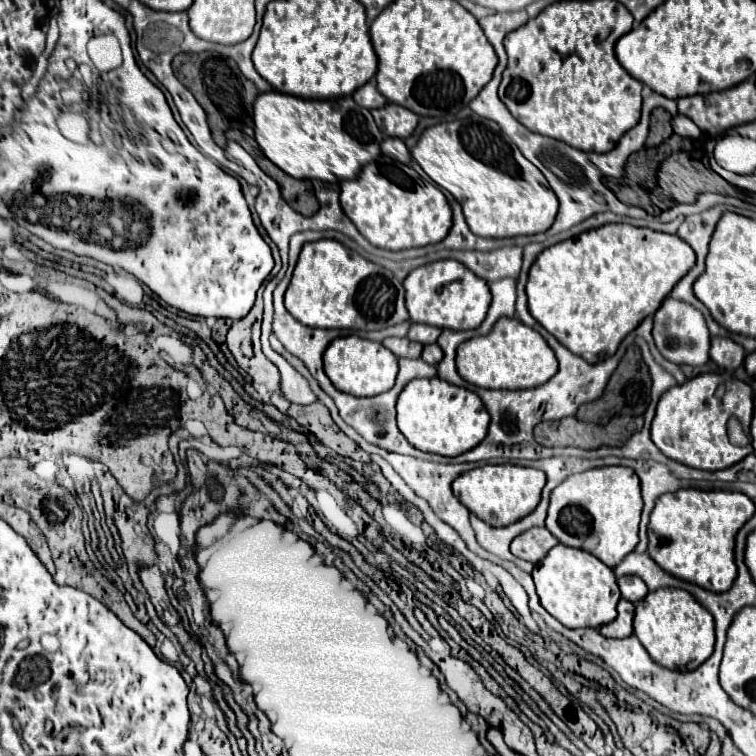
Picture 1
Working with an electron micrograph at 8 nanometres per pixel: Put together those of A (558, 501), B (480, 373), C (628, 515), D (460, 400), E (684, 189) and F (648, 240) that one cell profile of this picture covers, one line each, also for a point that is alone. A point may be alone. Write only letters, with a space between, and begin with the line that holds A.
A C
B
D
E
F

